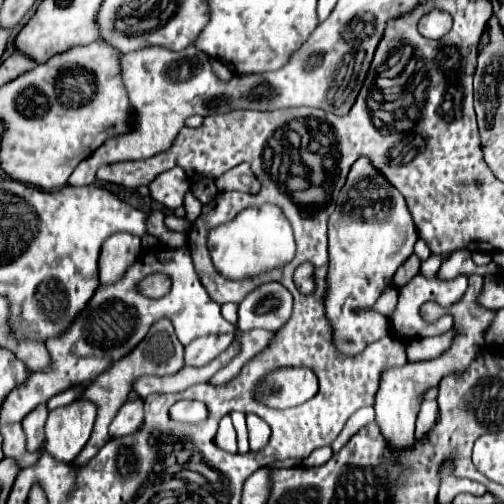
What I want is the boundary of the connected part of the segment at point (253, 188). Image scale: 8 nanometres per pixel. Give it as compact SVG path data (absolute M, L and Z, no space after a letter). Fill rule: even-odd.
M239 164L231 170L227 171L223 176L214 180L217 190L241 190L241 192L249 192L249 194L257 194L259 192L259 180L253 176L249 164Z

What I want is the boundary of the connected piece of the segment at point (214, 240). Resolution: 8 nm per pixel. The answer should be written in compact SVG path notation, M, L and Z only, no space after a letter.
M273 204L261 208L247 208L231 222L209 232L209 254L221 276L229 280L243 280L289 264L295 256L295 238L289 220Z

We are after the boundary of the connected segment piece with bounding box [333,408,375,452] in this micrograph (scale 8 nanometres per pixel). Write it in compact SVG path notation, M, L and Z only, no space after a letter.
M361 408L359 412L355 412L349 420L347 420L347 424L345 424L345 428L341 430L341 434L337 436L337 440L333 442L333 452L339 452L347 442L349 442L349 438L351 436L355 436L361 428L365 428L367 424L371 424L373 422L373 408Z

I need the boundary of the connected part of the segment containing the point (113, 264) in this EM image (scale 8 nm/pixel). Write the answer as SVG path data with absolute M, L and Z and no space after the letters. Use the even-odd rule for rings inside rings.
M119 232L103 242L99 254L99 284L113 284L121 280L131 266L141 256L141 238Z

